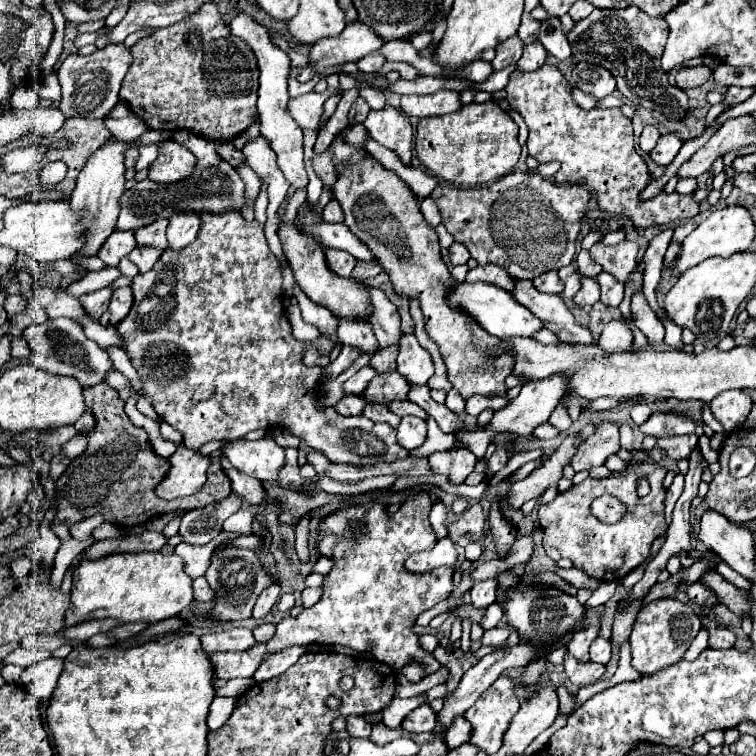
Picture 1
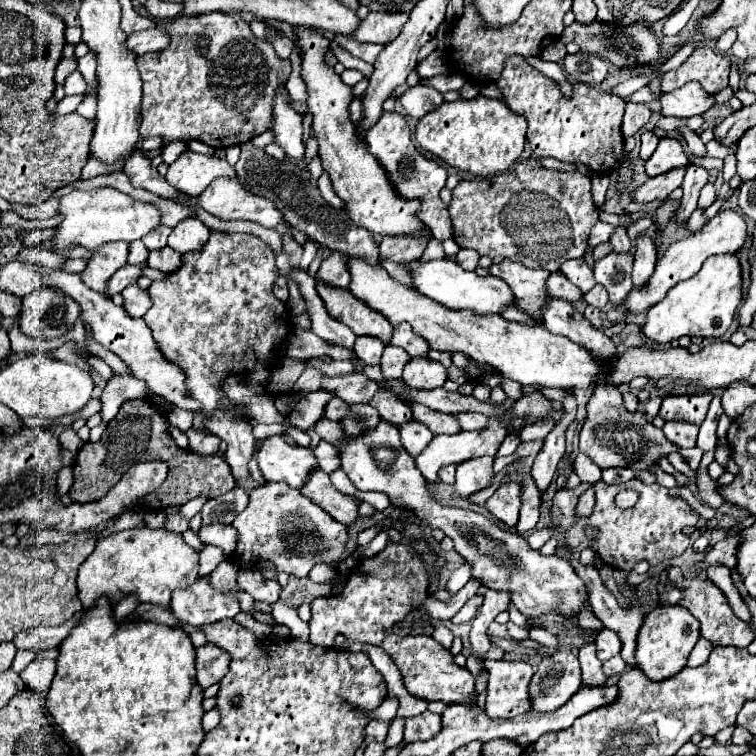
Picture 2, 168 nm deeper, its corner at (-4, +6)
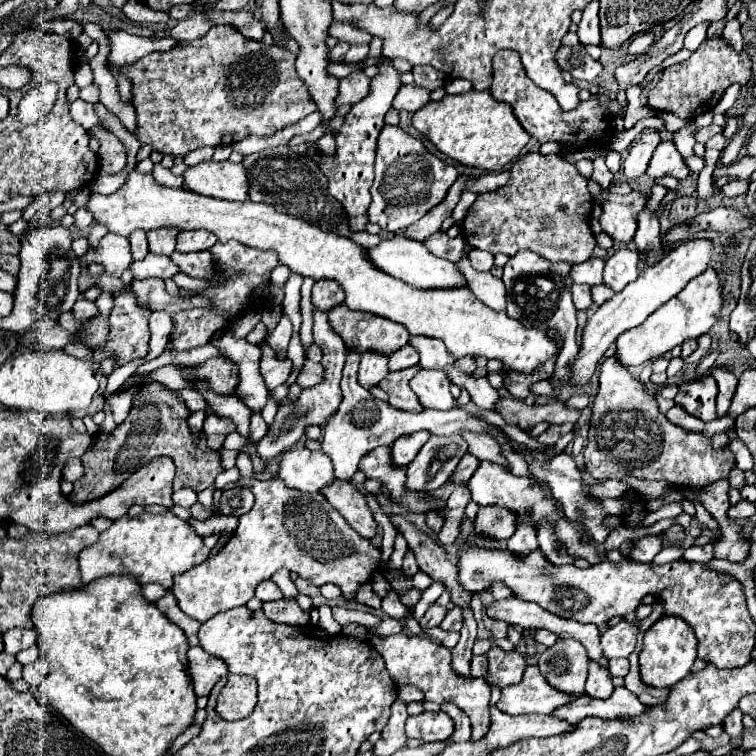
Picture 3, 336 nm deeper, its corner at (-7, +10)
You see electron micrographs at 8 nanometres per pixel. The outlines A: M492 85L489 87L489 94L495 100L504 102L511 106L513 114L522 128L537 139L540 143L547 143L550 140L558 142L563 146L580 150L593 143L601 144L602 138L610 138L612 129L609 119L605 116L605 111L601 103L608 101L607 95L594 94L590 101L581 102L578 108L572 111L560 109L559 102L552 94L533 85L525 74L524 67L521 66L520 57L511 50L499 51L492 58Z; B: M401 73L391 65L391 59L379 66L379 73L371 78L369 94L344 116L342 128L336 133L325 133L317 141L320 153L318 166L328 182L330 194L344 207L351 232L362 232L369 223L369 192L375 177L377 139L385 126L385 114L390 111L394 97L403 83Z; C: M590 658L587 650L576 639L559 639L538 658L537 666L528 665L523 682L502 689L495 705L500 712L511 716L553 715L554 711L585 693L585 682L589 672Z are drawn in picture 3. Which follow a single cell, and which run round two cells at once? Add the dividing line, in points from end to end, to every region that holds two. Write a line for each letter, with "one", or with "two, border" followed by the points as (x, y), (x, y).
A: one
B: two, border (335, 133), (332, 153), (321, 153)
C: two, border (537, 664), (539, 671), (557, 689), (567, 693), (583, 693)

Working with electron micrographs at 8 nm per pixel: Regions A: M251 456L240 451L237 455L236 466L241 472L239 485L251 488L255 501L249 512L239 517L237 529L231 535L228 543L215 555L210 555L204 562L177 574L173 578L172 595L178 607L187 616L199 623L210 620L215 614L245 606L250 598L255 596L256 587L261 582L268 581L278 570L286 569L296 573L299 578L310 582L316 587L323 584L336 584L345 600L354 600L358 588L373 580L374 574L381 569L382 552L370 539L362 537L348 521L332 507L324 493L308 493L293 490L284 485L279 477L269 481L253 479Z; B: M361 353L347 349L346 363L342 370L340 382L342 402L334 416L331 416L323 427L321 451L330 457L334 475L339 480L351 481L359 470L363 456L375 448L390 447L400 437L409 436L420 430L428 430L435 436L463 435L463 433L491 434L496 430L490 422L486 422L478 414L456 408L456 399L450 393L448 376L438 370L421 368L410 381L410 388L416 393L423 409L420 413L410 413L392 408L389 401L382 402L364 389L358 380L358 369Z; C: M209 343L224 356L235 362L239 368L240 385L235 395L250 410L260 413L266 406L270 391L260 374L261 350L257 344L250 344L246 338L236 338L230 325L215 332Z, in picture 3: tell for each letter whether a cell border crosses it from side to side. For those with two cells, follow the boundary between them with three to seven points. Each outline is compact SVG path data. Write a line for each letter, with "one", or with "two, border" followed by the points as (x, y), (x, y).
A: one
B: two, border (454, 407), (447, 410), (423, 409)
C: one

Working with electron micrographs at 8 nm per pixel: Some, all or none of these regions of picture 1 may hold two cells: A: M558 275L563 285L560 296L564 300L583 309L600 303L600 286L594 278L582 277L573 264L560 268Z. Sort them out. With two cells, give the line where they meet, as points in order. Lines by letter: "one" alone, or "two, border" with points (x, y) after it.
A: two, border (582, 277), (580, 287), (569, 300)

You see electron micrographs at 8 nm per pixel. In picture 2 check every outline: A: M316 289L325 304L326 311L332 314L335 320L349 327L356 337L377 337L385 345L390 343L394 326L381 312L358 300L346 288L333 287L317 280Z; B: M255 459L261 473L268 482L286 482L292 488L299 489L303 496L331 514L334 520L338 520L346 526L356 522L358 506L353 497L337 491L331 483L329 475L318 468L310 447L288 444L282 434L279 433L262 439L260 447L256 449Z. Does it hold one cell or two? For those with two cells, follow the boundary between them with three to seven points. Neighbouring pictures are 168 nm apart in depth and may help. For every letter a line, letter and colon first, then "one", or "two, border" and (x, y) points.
A: one
B: two, border (317, 468), (315, 467), (308, 473), (299, 489)

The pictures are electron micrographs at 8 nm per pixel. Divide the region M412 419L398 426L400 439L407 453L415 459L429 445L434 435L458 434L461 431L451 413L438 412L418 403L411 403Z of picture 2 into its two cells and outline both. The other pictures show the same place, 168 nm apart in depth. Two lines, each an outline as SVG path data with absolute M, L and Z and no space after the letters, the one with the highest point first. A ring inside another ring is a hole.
M411 403L412 419L415 419L430 428L434 435L458 434L461 431L451 413L438 412L418 403Z
M415 419L400 424L398 430L405 450L410 456L413 456L414 459L425 450L425 447L429 445L429 442L434 438L434 434L430 428Z

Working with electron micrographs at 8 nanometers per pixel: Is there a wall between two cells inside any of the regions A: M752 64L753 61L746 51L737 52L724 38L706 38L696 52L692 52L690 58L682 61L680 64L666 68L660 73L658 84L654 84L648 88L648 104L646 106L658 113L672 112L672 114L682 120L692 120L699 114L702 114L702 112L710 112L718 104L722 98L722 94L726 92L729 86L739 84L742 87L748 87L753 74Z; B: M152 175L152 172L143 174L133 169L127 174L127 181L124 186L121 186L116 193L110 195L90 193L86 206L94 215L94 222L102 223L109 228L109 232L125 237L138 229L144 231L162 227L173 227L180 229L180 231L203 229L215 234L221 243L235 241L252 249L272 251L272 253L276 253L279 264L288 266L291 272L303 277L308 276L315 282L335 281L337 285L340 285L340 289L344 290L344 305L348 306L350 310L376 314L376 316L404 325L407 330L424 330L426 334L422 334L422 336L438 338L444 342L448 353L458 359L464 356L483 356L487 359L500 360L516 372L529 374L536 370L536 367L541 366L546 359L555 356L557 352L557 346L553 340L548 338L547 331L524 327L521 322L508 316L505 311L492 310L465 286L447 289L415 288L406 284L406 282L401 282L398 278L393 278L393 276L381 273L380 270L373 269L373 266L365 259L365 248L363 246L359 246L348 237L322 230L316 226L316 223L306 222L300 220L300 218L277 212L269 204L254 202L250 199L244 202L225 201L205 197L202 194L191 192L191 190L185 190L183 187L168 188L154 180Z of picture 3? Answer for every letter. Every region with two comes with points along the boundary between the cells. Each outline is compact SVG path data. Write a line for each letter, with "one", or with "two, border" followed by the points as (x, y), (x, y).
A: one
B: one

